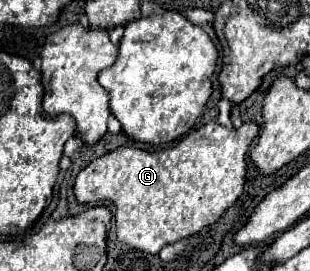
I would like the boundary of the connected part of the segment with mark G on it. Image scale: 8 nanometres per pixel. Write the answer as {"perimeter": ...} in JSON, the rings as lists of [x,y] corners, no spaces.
{"perimeter":[[[211,121],[157,153],[119,147],[95,159],[77,175],[75,199],[79,203],[111,201],[117,209],[117,239],[133,249],[157,255],[161,247],[213,225],[237,201],[245,185],[247,151],[257,131],[255,123],[227,129]]]}

